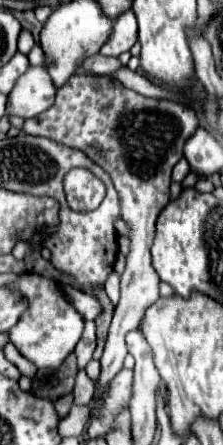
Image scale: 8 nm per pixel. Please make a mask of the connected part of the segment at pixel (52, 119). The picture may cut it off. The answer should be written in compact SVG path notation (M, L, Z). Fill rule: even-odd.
M75 73L57 91L53 107L41 115L27 119L23 131L81 149L97 165L101 165L113 179L121 199L121 219L129 227L129 255L127 267L121 275L121 301L115 307L113 323L101 357L101 375L97 385L109 391L111 379L123 369L127 355L125 335L137 329L145 309L159 297L159 275L151 265L151 243L155 235L155 221L161 209L169 203L171 169L183 157L183 143L199 125L195 111L167 99L149 99L123 87L115 77Z

